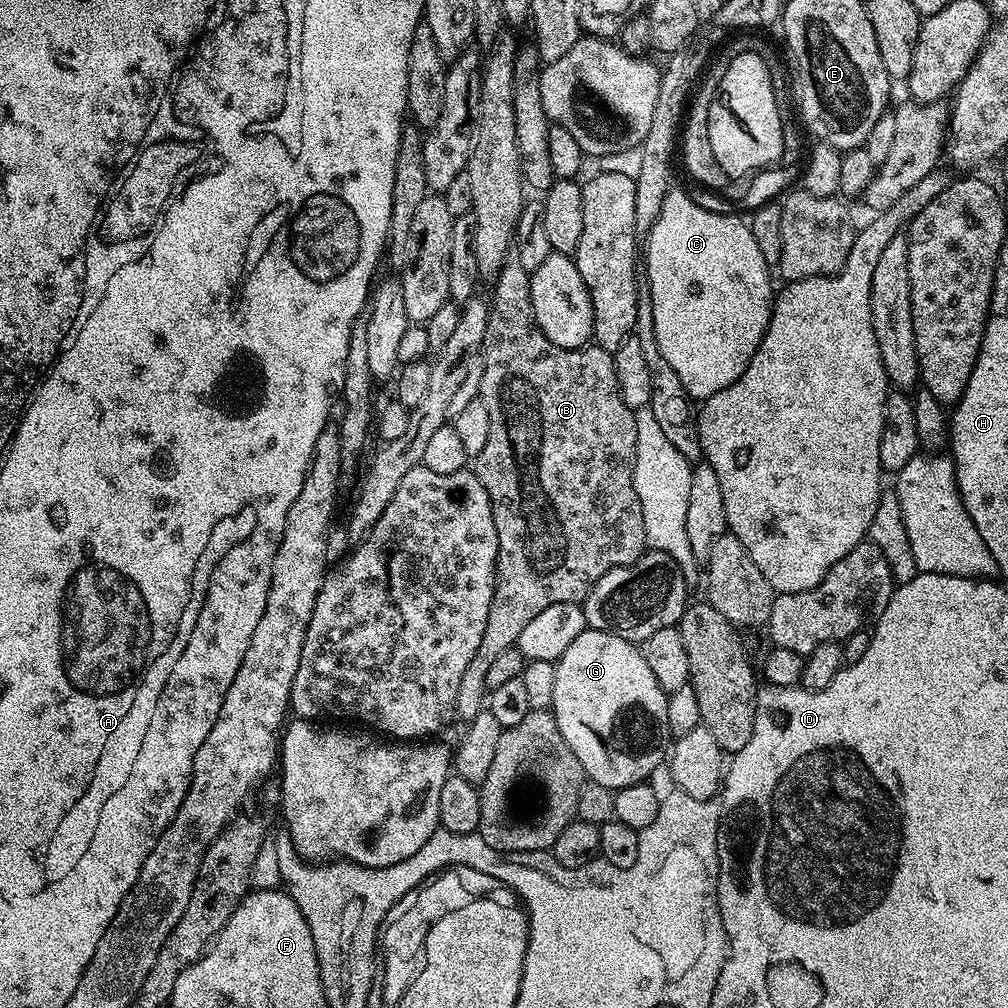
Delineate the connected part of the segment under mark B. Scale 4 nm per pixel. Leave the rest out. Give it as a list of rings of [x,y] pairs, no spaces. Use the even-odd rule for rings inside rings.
[[[514,258],[505,260],[502,270],[496,275],[494,292],[490,295],[488,306],[488,321],[486,322],[486,338],[482,349],[484,361],[484,373],[482,374],[482,386],[479,398],[485,403],[486,411],[490,418],[490,434],[487,435],[486,446],[474,460],[476,477],[482,482],[492,499],[492,513],[494,514],[494,530],[498,530],[498,558],[496,559],[496,585],[494,586],[494,598],[490,602],[490,614],[486,618],[486,630],[482,634],[482,642],[470,658],[470,666],[462,674],[462,683],[458,685],[458,698],[454,709],[457,717],[461,716],[464,722],[472,720],[486,708],[486,674],[494,663],[494,658],[502,654],[502,650],[515,645],[518,634],[546,606],[554,606],[558,602],[570,602],[580,604],[588,597],[588,591],[610,570],[621,568],[627,564],[633,564],[638,557],[646,551],[646,526],[642,522],[642,502],[638,502],[638,490],[634,490],[634,462],[636,461],[636,443],[638,442],[638,426],[636,425],[636,412],[626,402],[622,402],[622,394],[618,390],[618,378],[612,361],[613,353],[605,348],[585,346],[582,348],[563,348],[554,346],[546,334],[538,326],[534,318],[534,310],[530,302],[530,282],[532,277],[524,269],[522,262]]]

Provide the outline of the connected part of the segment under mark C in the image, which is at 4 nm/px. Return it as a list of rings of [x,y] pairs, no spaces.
[[[672,190],[662,202],[661,213],[658,214],[657,221],[654,222],[653,228],[648,234],[644,249],[642,261],[648,270],[650,297],[653,299],[654,336],[657,338],[658,349],[661,351],[662,358],[666,358],[666,361],[670,362],[671,369],[678,374],[682,380],[682,386],[689,395],[702,402],[707,396],[718,394],[718,390],[726,390],[726,386],[730,386],[744,373],[750,358],[754,358],[754,354],[766,334],[774,303],[772,276],[768,273],[771,272],[770,265],[763,260],[762,251],[755,242],[754,234],[744,220],[742,222],[738,217],[727,216],[724,212],[711,212],[710,209],[695,204],[686,193],[677,192],[677,190]]]

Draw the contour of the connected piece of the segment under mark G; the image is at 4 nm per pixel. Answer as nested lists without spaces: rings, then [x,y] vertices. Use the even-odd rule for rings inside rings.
[[[587,627],[582,634],[578,634],[578,638],[574,638],[574,642],[570,642],[570,646],[566,646],[566,654],[562,654],[559,660],[555,661],[555,666],[554,702],[550,711],[558,722],[558,730],[562,734],[562,738],[566,738],[566,746],[570,746],[570,750],[574,750],[574,758],[578,758],[585,777],[613,790],[645,783],[649,779],[648,775],[659,766],[660,759],[663,756],[665,759],[666,756],[664,736],[666,737],[668,726],[668,719],[666,718],[668,693],[662,690],[662,686],[658,686],[658,678],[654,678],[654,673],[650,671],[650,666],[646,666],[646,658],[642,658],[639,647],[633,641],[623,640],[614,634],[606,634],[602,630],[594,630]]]

